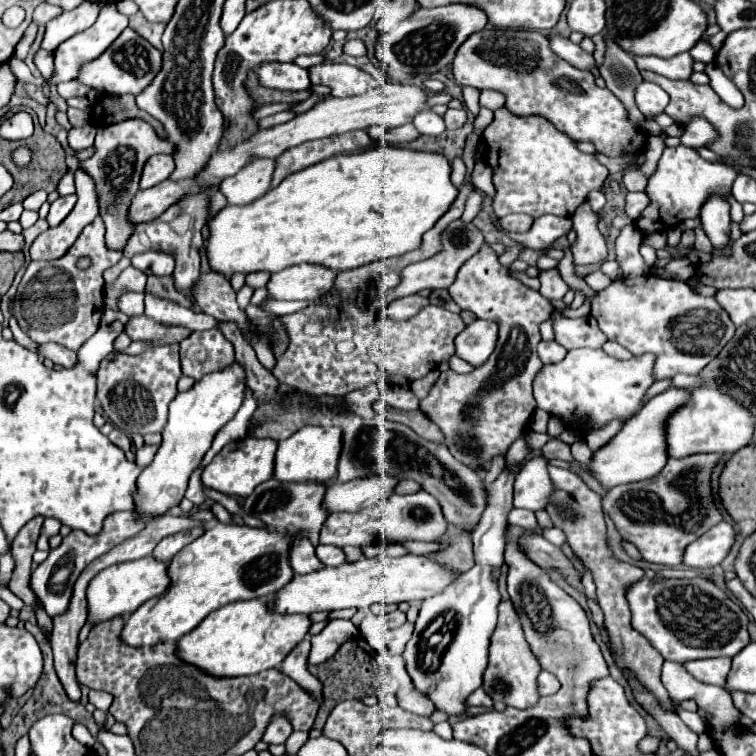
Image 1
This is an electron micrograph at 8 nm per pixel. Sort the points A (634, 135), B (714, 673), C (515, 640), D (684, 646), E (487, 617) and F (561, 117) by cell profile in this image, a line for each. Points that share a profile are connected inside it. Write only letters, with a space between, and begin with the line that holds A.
A F
B
C
D
E

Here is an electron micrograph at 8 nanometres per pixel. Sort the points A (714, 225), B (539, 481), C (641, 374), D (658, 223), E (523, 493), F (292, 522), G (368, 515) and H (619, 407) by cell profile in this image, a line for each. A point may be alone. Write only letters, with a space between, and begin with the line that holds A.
A
B E
C H
D
F
G

